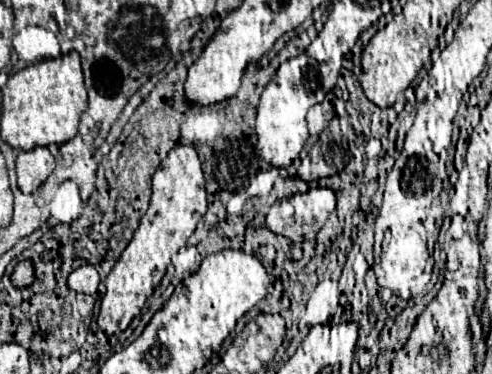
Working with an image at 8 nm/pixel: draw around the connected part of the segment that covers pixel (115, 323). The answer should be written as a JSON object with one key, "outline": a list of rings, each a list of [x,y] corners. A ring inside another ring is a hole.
{"outline":[[[179,144],[167,154],[167,158],[153,174],[153,196],[149,202],[149,210],[141,218],[139,228],[135,230],[123,254],[119,256],[117,264],[105,278],[107,292],[101,298],[97,324],[107,336],[121,334],[131,324],[131,320],[141,312],[143,304],[165,276],[171,256],[177,254],[181,246],[185,246],[187,238],[195,232],[195,226],[205,212],[207,194],[201,160],[193,146]]]}

